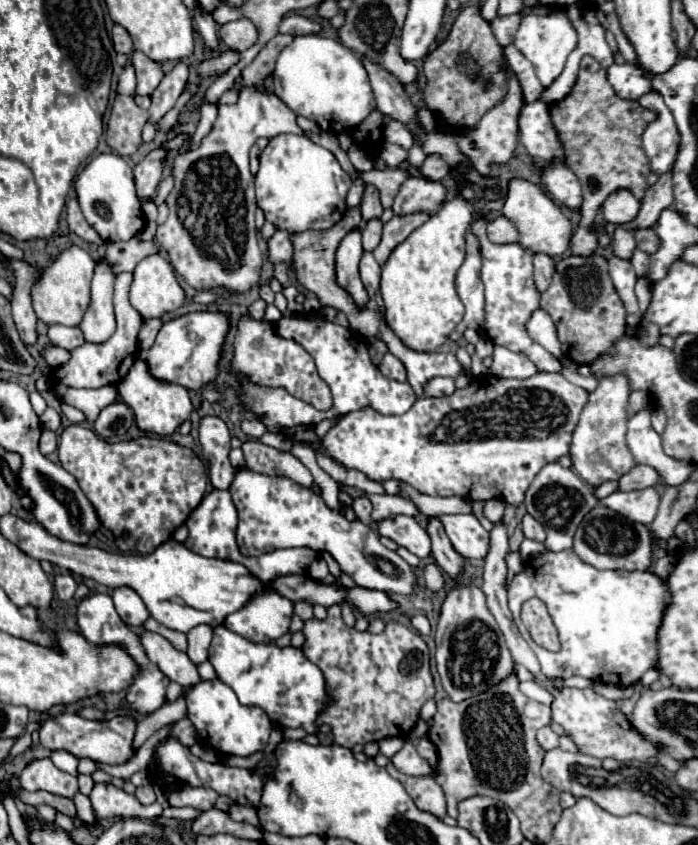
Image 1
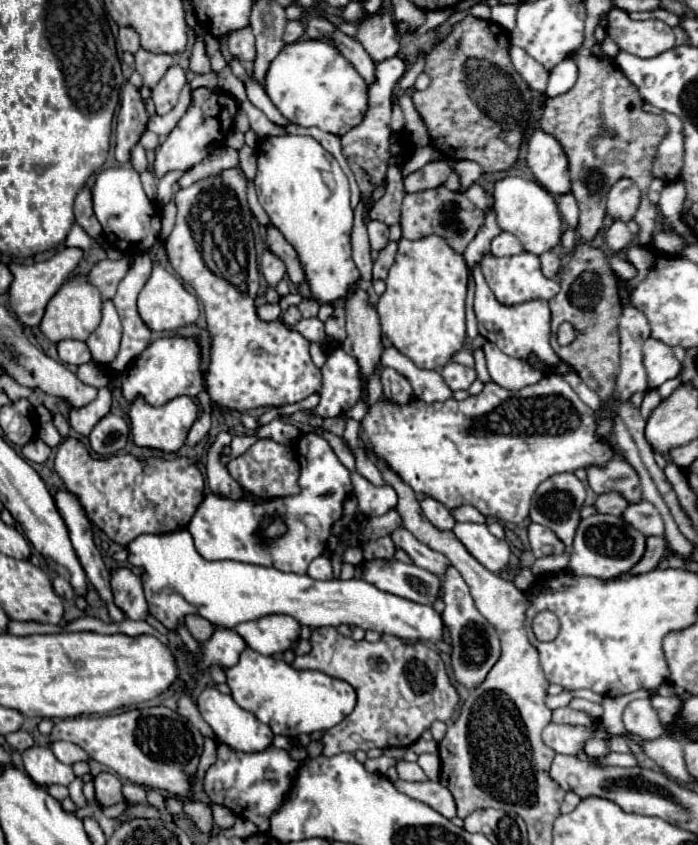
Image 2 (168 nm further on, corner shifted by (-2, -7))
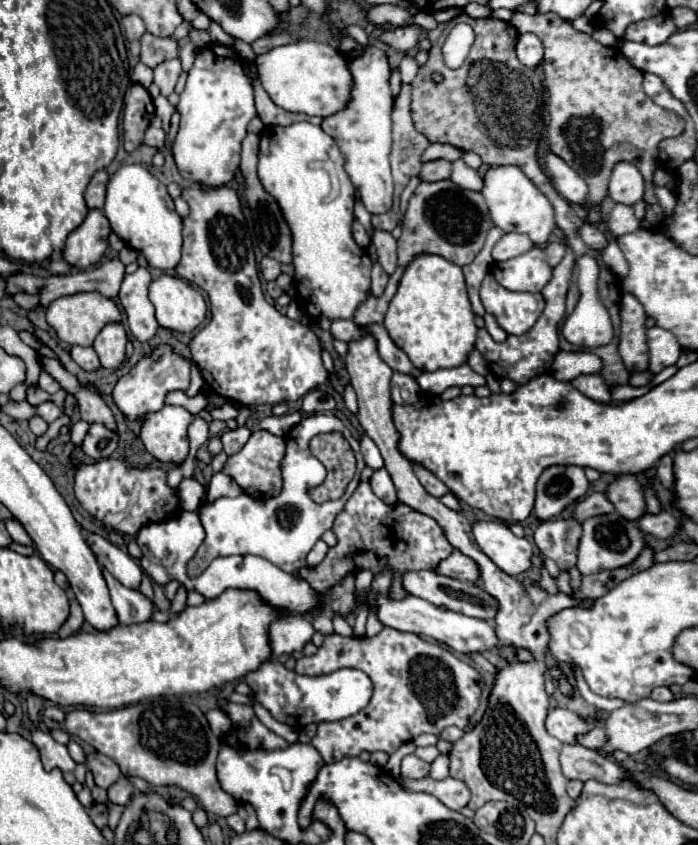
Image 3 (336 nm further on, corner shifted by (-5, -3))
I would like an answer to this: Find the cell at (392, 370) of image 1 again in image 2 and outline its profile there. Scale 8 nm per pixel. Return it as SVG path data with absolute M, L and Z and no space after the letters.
M384 367L382 369L382 385L384 385L384 397L392 403L406 405L412 399L412 387L410 381L400 375L396 369Z

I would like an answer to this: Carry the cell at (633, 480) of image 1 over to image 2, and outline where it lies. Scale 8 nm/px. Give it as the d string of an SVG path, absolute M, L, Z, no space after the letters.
M610 491L610 493L602 493L598 495L596 499L596 509L600 513L612 513L612 515L622 515L622 511L628 507L628 501L616 493L616 491Z

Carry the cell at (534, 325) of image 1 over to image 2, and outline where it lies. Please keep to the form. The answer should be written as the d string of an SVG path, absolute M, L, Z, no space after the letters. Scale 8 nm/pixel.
M480 265L472 267L472 277L476 283L476 293L474 293L474 313L478 319L478 331L482 337L488 335L498 335L500 333L500 349L510 355L524 359L528 353L536 353L544 363L550 367L556 367L560 359L556 357L554 349L550 347L550 315L548 315L548 301L528 301L524 305L514 305L512 309L500 305L494 297L494 293L488 289Z

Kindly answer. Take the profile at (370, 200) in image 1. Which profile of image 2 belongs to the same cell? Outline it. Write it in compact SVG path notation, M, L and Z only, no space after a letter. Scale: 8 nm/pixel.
M368 221L366 227L368 227L372 249L380 251L388 243L388 225L384 225L382 221Z

